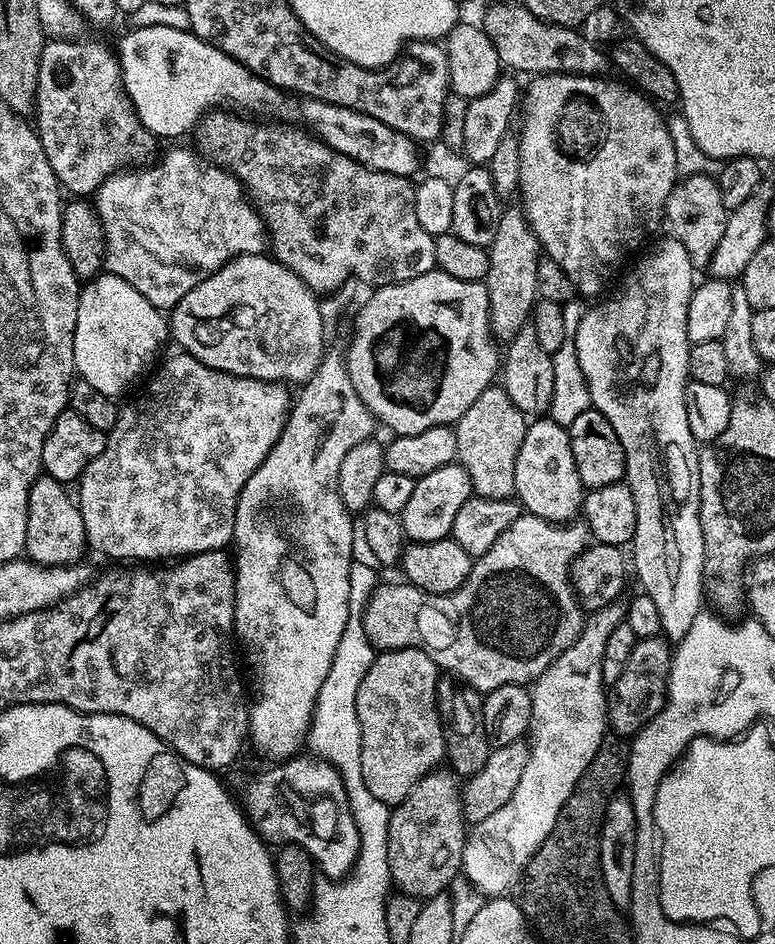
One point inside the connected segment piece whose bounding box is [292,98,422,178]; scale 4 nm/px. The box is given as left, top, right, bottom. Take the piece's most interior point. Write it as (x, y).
(373, 144)

